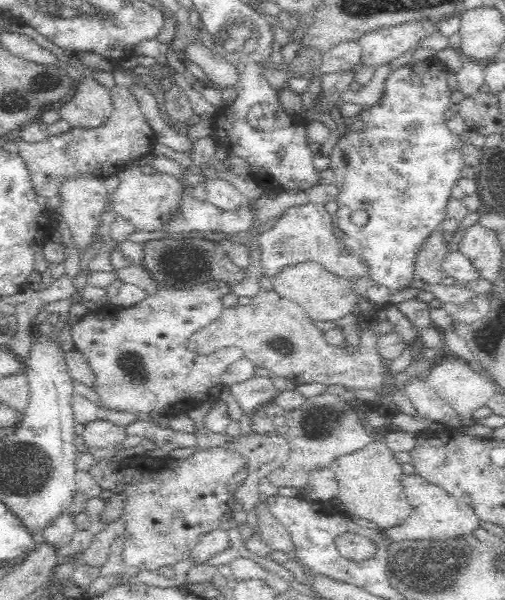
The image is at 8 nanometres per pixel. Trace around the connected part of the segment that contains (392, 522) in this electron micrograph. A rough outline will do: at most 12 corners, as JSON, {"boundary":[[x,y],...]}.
{"boundary":[[384,440],[339,456],[342,513],[382,530],[412,514],[401,464]]}

